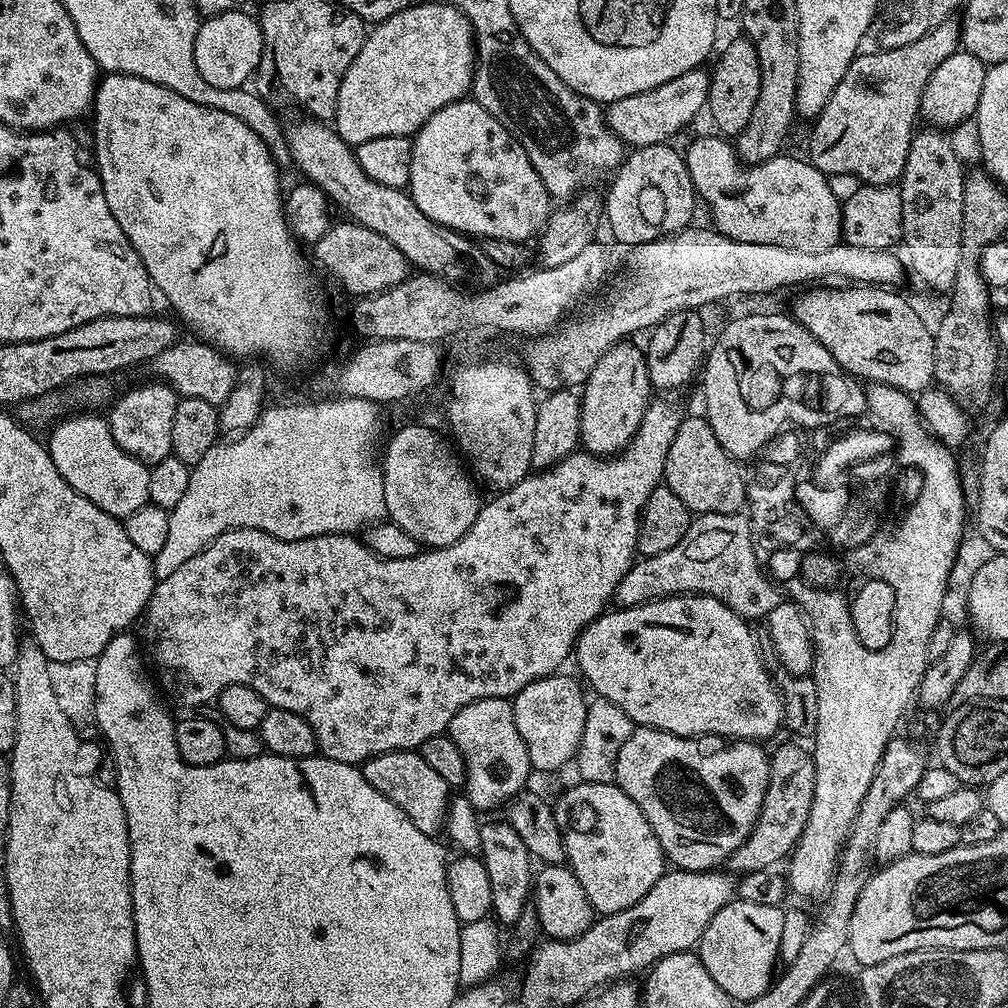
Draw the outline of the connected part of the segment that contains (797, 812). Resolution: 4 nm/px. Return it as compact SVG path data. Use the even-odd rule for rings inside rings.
M780 744L776 749L771 749L768 786L762 810L748 840L728 855L727 871L732 874L743 874L774 868L787 861L810 818L810 806L813 802L814 762L811 755L805 749L803 752L796 744Z

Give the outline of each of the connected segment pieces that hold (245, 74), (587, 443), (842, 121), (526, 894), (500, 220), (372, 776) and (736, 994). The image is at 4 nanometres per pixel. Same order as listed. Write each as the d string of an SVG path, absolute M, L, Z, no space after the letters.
M239 8L203 19L195 35L194 60L198 72L210 86L218 89L236 89L257 73L264 57L264 39L259 19Z
M621 342L606 350L582 386L580 438L583 451L605 458L623 452L632 443L653 392L648 377L648 357L643 347L635 348L632 342Z
M949 18L909 45L876 52L865 51L857 55L846 70L842 82L838 82L838 90L830 94L822 114L811 125L812 141L808 144L807 153L811 163L829 177L852 174L864 184L895 185L904 173L906 158L910 154L910 142L917 127L916 116L918 120L921 115L920 103L926 82L930 82L930 74L934 74L934 70L938 70L938 66L942 66L942 62L946 62L946 58L950 58L950 54L957 52L960 47L960 25L955 19Z
M500 818L500 820L490 821L489 824L483 824L481 823L478 828L478 833L480 832L478 856L486 866L486 874L490 874L492 912L501 925L514 926L518 922L518 914L522 914L522 910L529 907L530 897L534 892L534 861L532 855L526 850L526 842L522 842L522 838L518 838L514 826L510 826L507 819Z
M465 98L442 106L414 133L412 161L410 162L410 182L407 186L412 200L434 222L452 228L455 232L484 240L528 239L543 232L550 215L550 197L538 170L530 162L526 150L511 136L478 101Z
M419 751L378 754L364 761L362 771L366 782L370 782L378 794L386 794L386 798L390 798L390 802L394 802L394 806L398 806L398 810L402 810L402 814L406 814L406 818L410 818L410 822L422 830L422 834L439 837L440 831L445 831L450 789L446 781L427 764L426 758L420 756Z
M734 898L706 926L698 945L702 966L722 986L733 1001L743 1002L758 998L774 979L772 967L778 964L782 942L783 911L774 906L758 906L758 902L746 902Z

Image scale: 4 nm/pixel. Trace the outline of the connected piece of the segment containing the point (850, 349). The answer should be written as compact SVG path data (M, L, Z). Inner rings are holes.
M814 286L804 292L796 300L796 305L790 309L791 315L799 322L802 327L808 331L814 338L818 338L818 342L822 342L822 346L826 346L826 350L834 358L834 362L838 362L838 366L843 368L850 376L855 376L861 382L871 382L873 384L885 384L886 386L894 386L898 390L909 394L919 394L925 392L927 388L933 387L936 371L934 370L934 342L936 341L933 329L924 325L922 317L916 313L916 308L904 296L899 296L899 291L893 290L888 286Z

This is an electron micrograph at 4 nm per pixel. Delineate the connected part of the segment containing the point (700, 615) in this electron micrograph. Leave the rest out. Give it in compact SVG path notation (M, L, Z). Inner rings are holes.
M685 594L682 596L666 596L663 600L651 600L649 604L639 604L633 608L617 607L615 609L616 612L612 611L613 610L605 611L603 616L599 616L599 618L596 620L590 621L589 624L580 631L580 637L577 638L576 647L574 649L574 664L576 660L577 666L580 667L581 674L584 675L586 679L588 679L589 685L587 684L587 687L589 689L592 687L593 690L596 691L595 695L599 697L599 699L614 702L614 706L618 706L623 710L623 712L626 713L627 716L632 719L633 725L639 726L641 728L657 728L658 730L669 732L675 736L695 736L697 738L701 736L710 736L713 738L731 738L732 740L750 740L753 742L764 742L764 739L766 739L767 736L774 735L775 732L779 730L779 728L782 728L782 725L784 724L784 703L780 697L780 689L776 686L773 673L769 672L768 669L764 666L764 657L760 655L760 651L756 645L756 637L754 635L753 629L748 629L751 628L749 621L745 620L744 617L737 614L734 610L730 610L730 606L726 606L722 601L720 601L718 598L714 598L713 596Z

